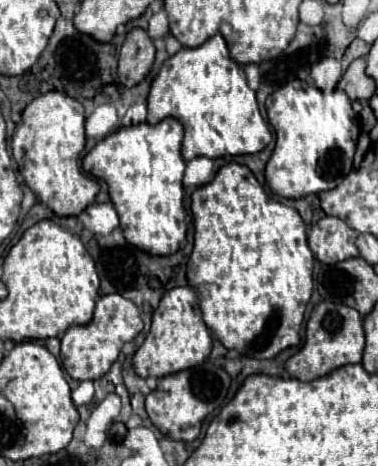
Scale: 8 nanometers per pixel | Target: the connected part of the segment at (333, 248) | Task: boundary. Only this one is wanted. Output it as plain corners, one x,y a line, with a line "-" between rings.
324,216
316,222
310,232
312,252
322,264
342,262
346,258
358,256
356,232
336,216

